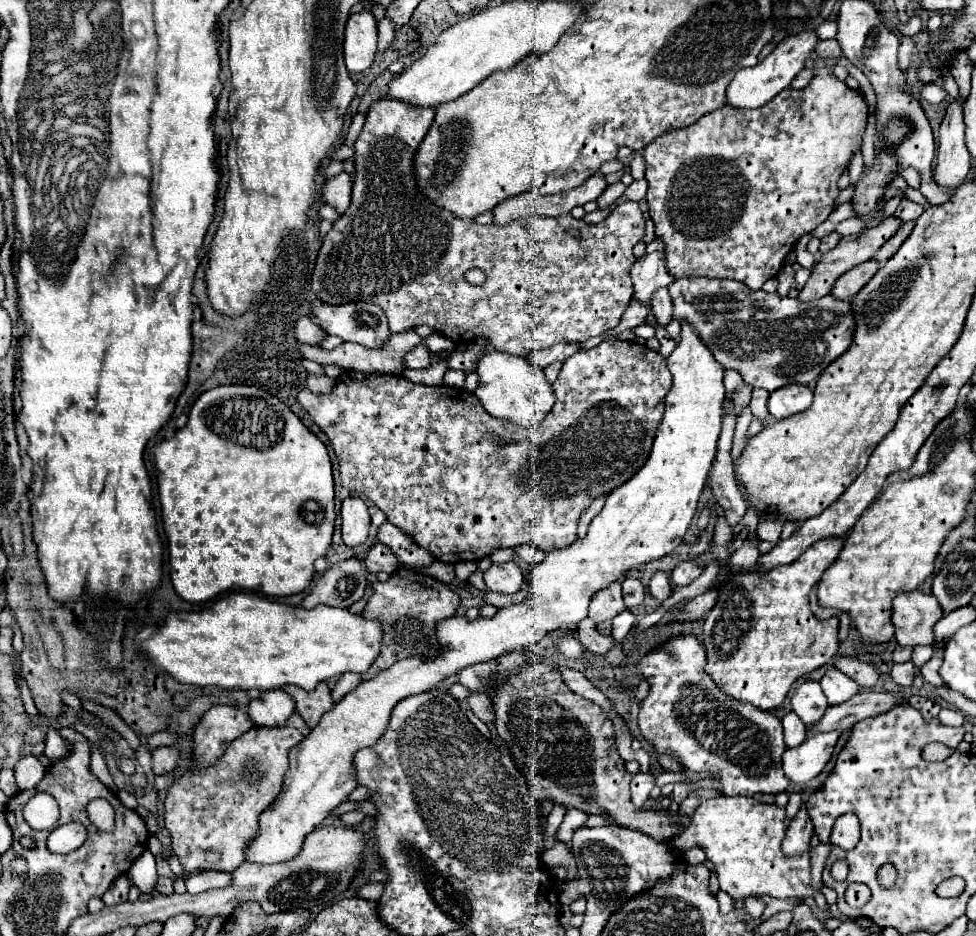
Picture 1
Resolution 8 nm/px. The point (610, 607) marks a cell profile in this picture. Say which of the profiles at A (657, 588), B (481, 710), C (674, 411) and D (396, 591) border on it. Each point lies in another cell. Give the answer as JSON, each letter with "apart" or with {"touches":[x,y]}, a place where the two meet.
{"A":"apart","B":"apart","C":{"touches":[598,590]},"D":"apart"}

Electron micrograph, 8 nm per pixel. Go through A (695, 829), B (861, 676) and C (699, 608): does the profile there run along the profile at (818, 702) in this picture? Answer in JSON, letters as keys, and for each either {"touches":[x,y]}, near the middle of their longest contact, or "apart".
{"A":"apart","B":"apart","C":"apart"}

